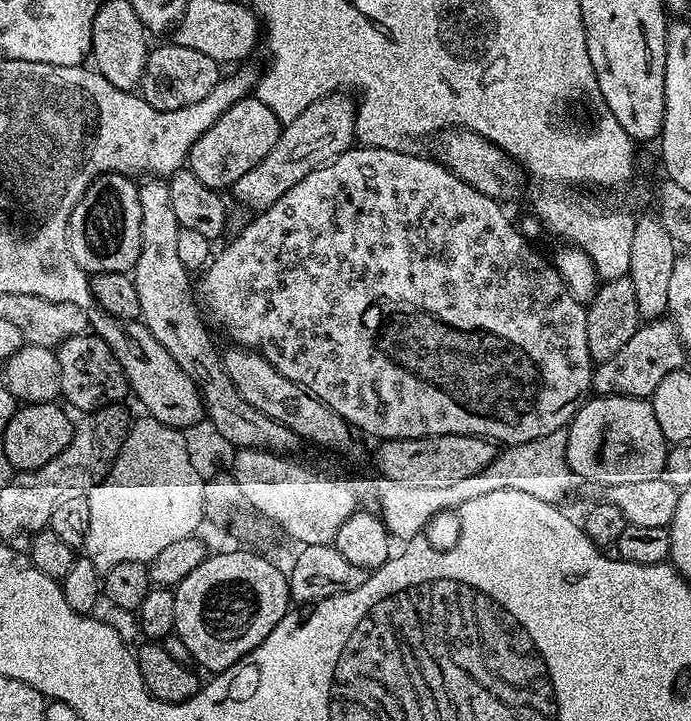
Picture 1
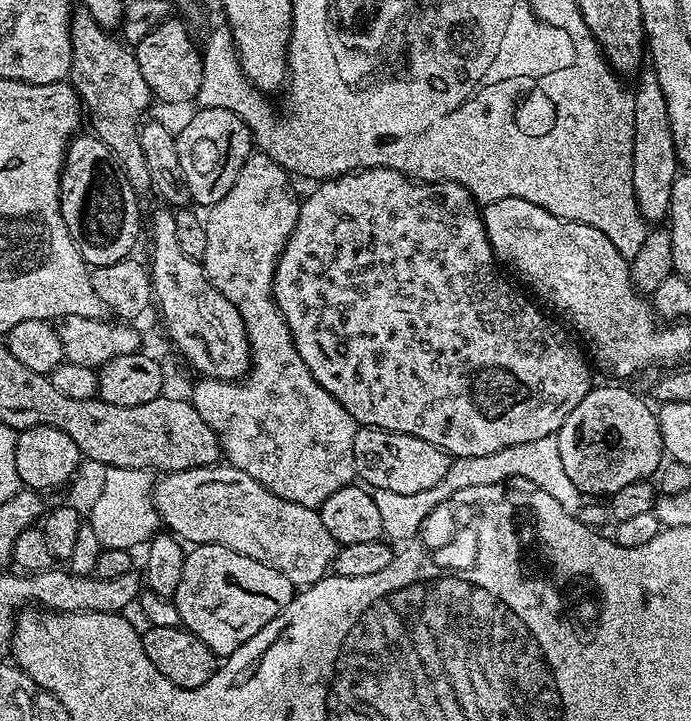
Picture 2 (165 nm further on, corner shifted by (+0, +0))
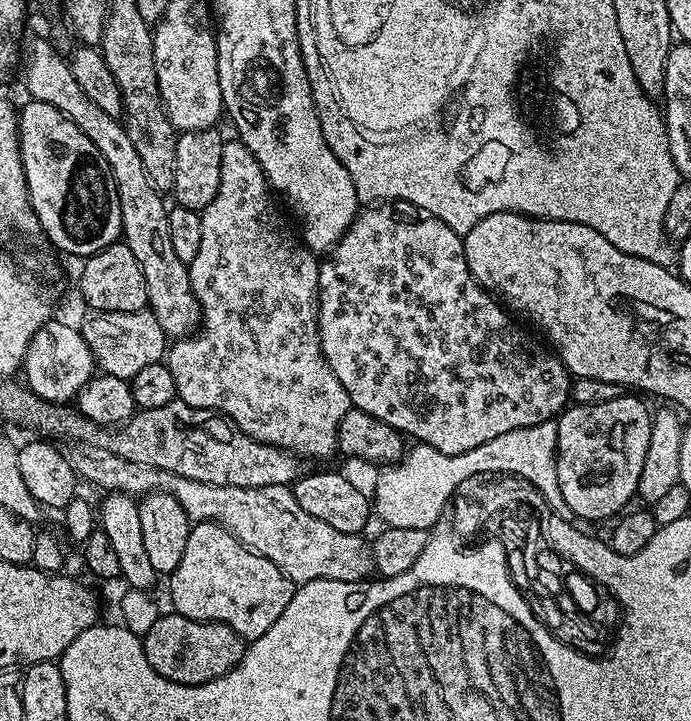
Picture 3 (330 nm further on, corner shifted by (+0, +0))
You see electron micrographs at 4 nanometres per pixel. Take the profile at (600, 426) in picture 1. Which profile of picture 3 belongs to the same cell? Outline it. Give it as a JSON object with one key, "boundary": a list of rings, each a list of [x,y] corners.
{"boundary":[[[625,394],[594,406],[568,406],[556,420],[558,486],[562,486],[562,498],[566,498],[573,517],[581,516],[584,520],[615,517],[634,500],[652,425],[652,412],[639,398],[636,394]]]}

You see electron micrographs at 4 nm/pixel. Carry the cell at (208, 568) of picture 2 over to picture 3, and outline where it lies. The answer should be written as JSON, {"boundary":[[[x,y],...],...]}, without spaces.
{"boundary":[[[213,520],[192,524],[190,538],[186,538],[186,550],[182,553],[182,562],[167,577],[168,592],[172,595],[172,604],[177,613],[191,620],[213,620],[225,624],[239,634],[246,642],[258,639],[286,610],[294,591],[292,581],[266,558],[254,554],[234,534],[230,534],[222,525]]]}

